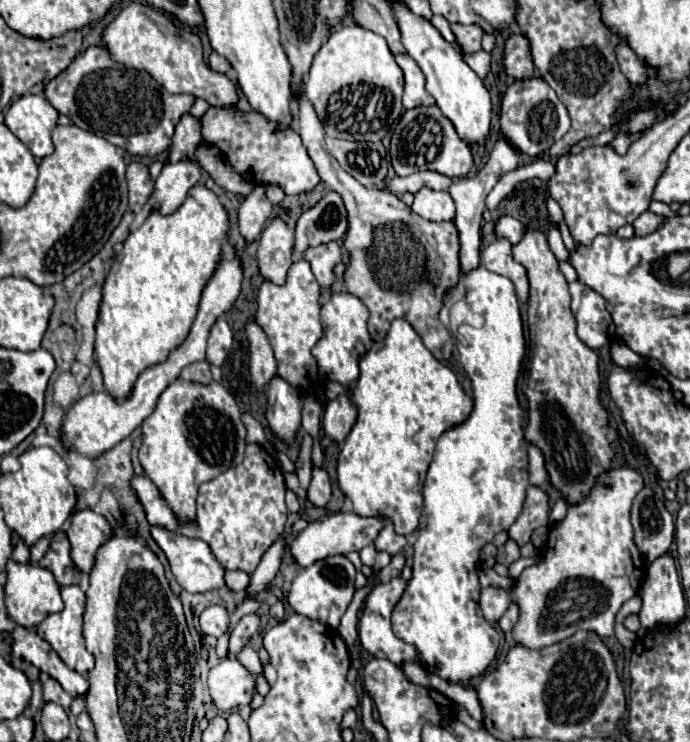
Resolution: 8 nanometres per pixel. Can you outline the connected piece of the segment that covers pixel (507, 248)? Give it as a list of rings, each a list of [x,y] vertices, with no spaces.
[[[506,238],[494,240],[490,246],[486,246],[482,250],[480,256],[480,264],[484,268],[488,268],[490,272],[502,274],[506,278],[512,280],[514,288],[516,288],[516,296],[520,302],[528,302],[528,278],[526,278],[526,270],[522,264],[514,262],[512,258],[512,244]]]

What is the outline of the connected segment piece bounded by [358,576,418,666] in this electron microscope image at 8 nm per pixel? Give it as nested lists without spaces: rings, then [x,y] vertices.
[[[392,578],[390,582],[386,584],[378,584],[372,588],[372,592],[368,594],[368,598],[364,600],[364,610],[362,610],[362,616],[358,620],[358,636],[360,636],[360,642],[362,646],[376,658],[386,658],[390,662],[394,662],[396,666],[400,666],[402,662],[410,660],[410,662],[418,662],[416,658],[416,648],[402,642],[394,632],[392,632],[392,624],[390,624],[390,614],[392,614],[392,608],[398,604],[402,592],[404,592],[404,586],[406,586],[406,580],[404,578]]]

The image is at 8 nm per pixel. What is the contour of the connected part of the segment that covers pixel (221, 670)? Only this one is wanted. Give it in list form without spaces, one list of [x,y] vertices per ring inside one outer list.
[[[232,656],[224,658],[210,670],[208,688],[214,706],[222,712],[250,704],[252,696],[256,694],[252,674]]]

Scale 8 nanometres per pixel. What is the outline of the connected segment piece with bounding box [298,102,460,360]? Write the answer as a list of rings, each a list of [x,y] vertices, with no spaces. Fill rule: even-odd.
[[[300,102],[298,134],[322,182],[330,190],[338,192],[346,204],[348,234],[344,238],[344,246],[350,252],[350,264],[344,274],[344,284],[346,290],[352,296],[358,296],[370,312],[368,318],[370,338],[374,342],[384,340],[390,322],[394,318],[406,318],[414,326],[414,330],[422,336],[424,346],[438,360],[448,360],[452,356],[456,340],[448,332],[448,328],[440,324],[438,312],[442,308],[444,292],[456,286],[460,274],[458,230],[454,228],[454,242],[452,240],[442,242],[442,252],[438,248],[438,242],[434,248],[426,248],[430,236],[420,232],[420,228],[414,222],[412,210],[398,196],[378,188],[372,190],[364,188],[356,178],[348,176],[348,172],[344,172],[340,164],[336,164],[334,156],[326,152],[324,128],[310,102]]]

